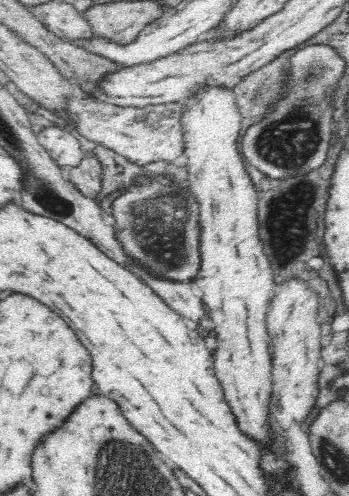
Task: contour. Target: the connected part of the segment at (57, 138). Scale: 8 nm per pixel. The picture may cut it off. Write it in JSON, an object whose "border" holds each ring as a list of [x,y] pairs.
{"border":[[[45,128],[43,132],[36,134],[39,142],[45,146],[45,150],[51,154],[51,158],[61,166],[76,167],[85,158],[81,145],[70,130],[61,128]]]}

